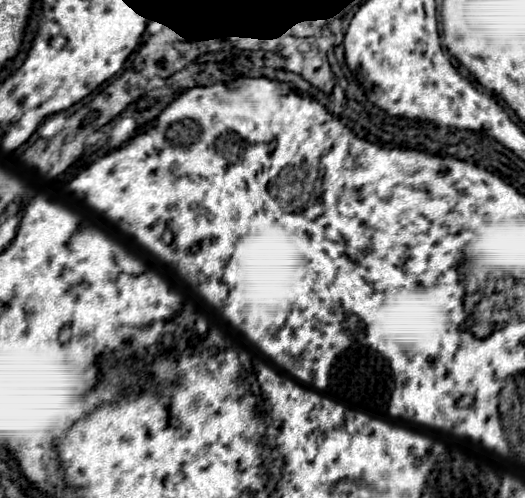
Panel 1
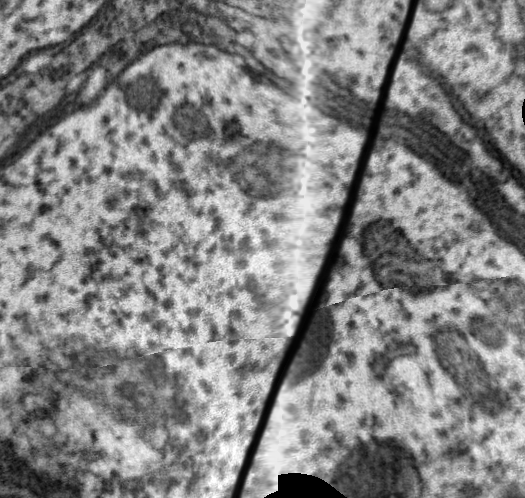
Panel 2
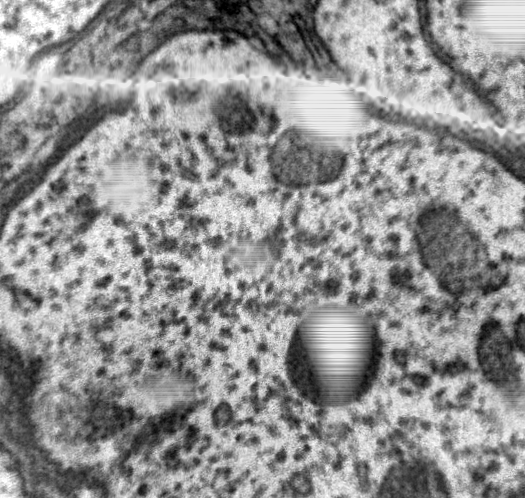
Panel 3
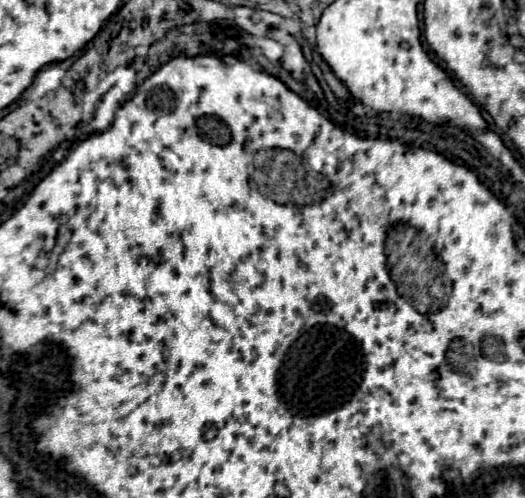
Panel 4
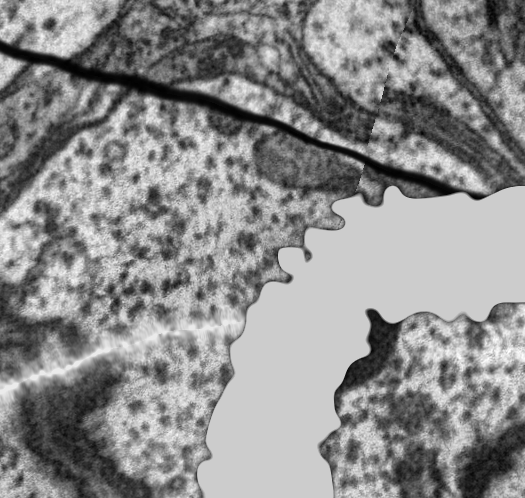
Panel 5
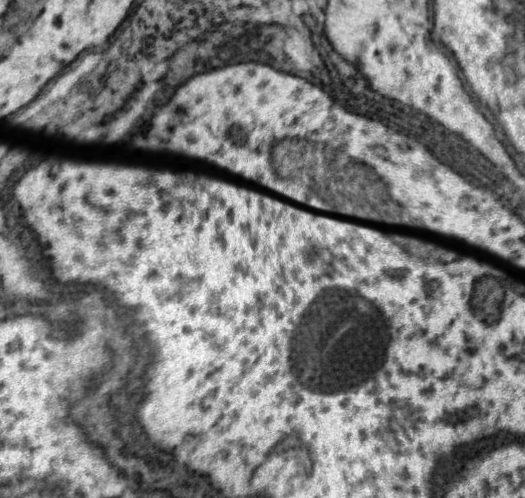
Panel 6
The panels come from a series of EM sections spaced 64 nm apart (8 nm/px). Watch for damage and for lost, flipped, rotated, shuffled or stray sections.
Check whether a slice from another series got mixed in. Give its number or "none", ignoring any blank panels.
none

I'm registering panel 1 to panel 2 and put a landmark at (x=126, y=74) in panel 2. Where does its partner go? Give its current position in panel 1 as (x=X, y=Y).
(x=165, y=118)

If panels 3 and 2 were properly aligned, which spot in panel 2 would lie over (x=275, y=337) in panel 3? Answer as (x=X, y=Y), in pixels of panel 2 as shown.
(x=260, y=348)

